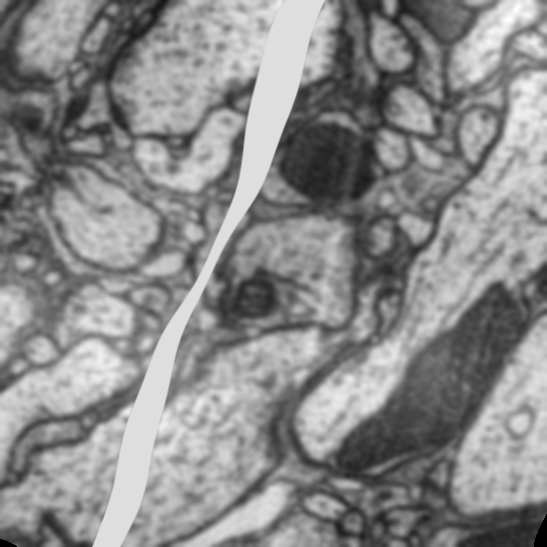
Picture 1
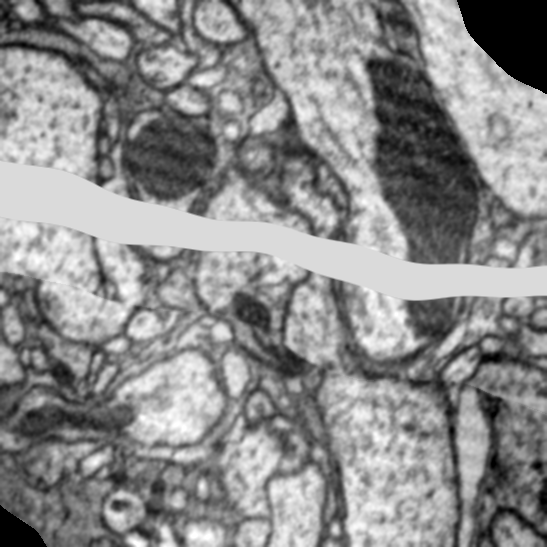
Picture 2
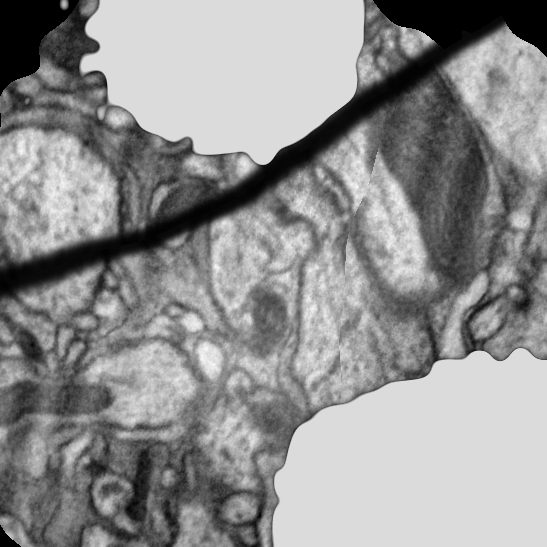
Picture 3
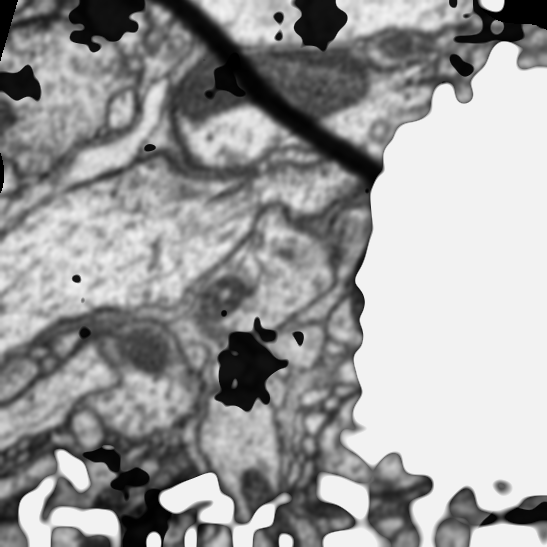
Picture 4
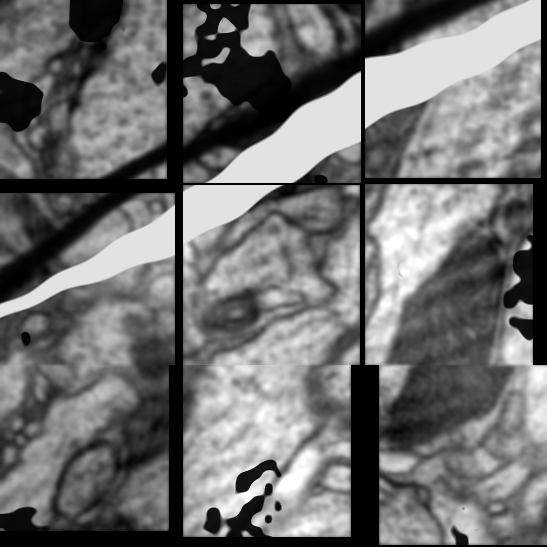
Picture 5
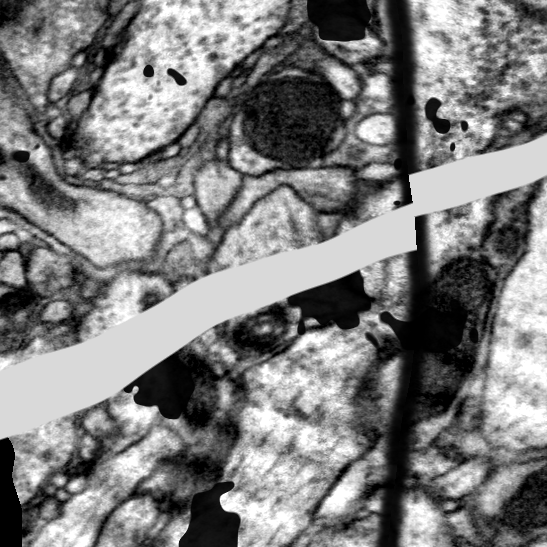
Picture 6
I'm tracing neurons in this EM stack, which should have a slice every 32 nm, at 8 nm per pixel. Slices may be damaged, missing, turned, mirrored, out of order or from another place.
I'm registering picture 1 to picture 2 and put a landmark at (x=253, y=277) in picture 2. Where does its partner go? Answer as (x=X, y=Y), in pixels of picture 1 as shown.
(x=294, y=281)

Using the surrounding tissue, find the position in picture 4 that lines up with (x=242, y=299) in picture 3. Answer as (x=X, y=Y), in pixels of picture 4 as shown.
(x=255, y=307)

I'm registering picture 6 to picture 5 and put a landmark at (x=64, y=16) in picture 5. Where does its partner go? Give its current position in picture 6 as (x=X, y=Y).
(x=89, y=11)

